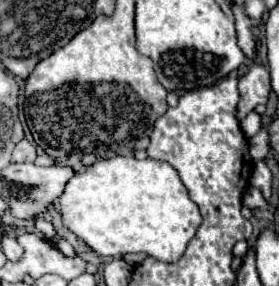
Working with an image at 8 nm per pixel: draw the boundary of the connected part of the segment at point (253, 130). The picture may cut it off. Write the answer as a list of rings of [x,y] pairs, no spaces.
[[[253,110],[243,119],[240,126],[246,137],[251,138],[261,129],[261,116]]]

